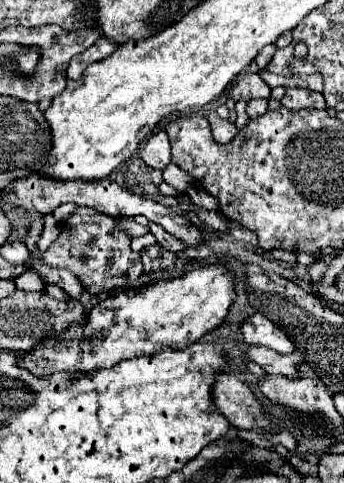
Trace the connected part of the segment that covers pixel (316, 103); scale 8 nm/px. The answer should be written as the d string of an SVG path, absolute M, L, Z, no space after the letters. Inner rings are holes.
M286 89L286 95L280 101L286 109L306 109L306 107L314 107L314 109L326 109L326 101L324 95L318 91L310 91L310 89Z

